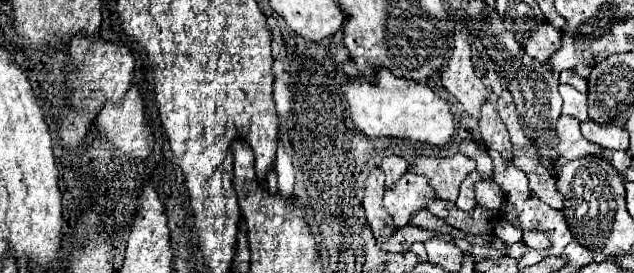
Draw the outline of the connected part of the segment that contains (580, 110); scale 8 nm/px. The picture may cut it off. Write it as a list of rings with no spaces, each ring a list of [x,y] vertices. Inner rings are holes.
[[[560,85],[559,92],[563,98],[562,113],[573,116],[579,122],[589,120],[588,98],[570,85]]]

